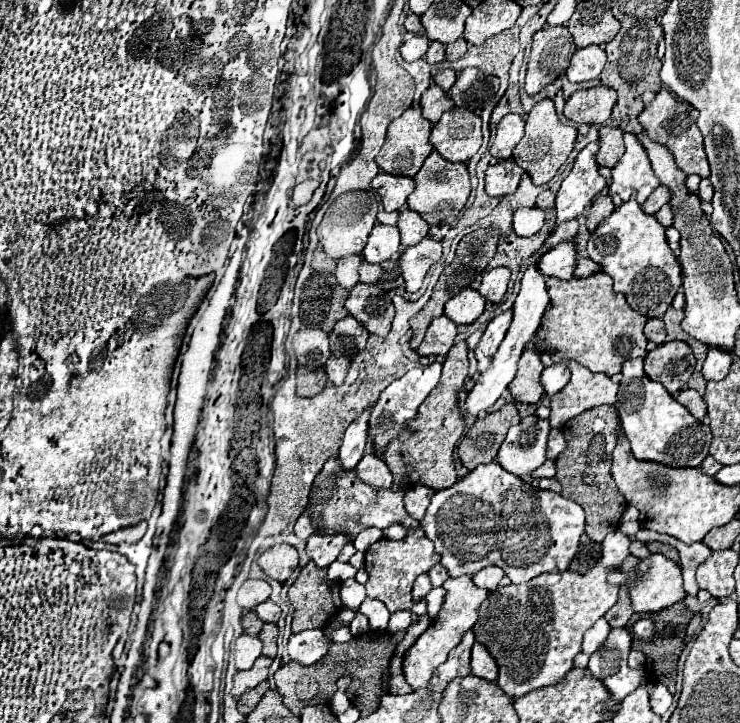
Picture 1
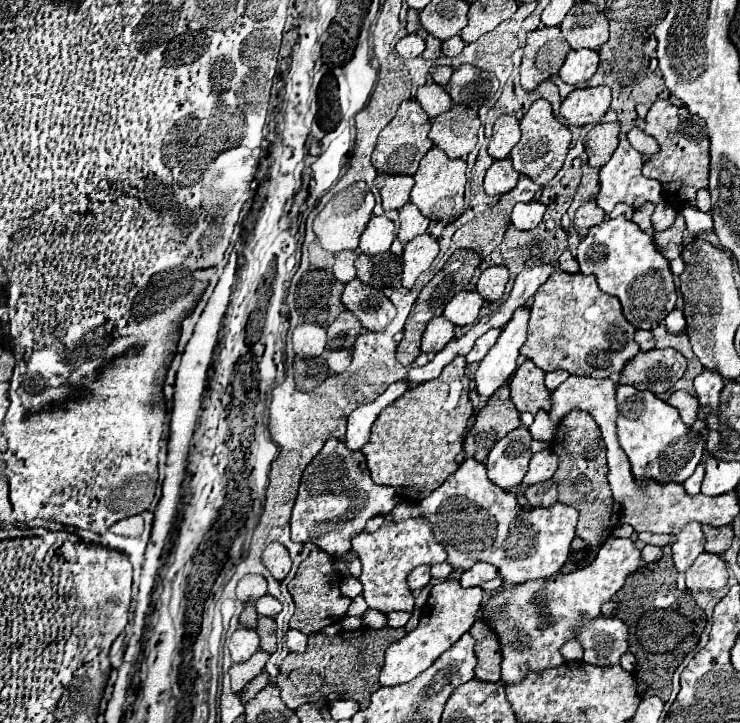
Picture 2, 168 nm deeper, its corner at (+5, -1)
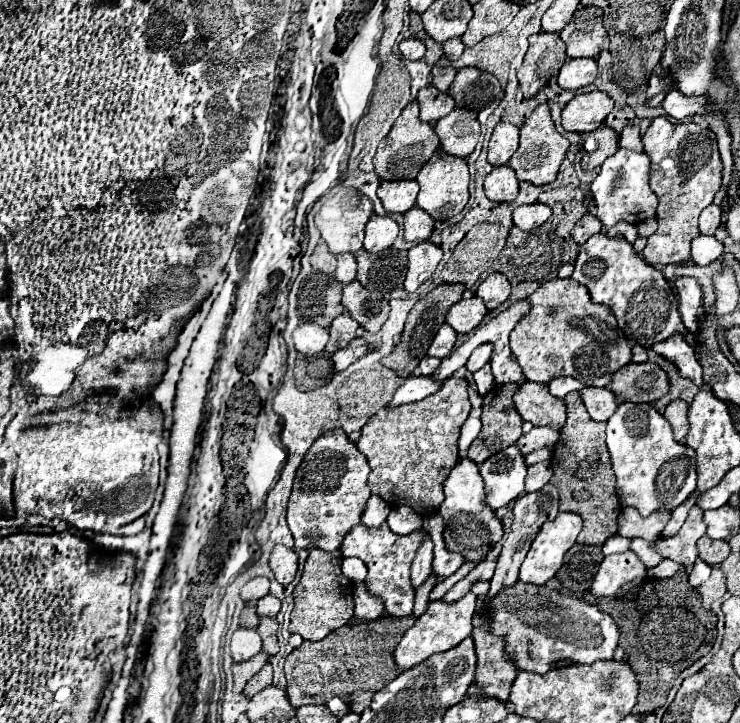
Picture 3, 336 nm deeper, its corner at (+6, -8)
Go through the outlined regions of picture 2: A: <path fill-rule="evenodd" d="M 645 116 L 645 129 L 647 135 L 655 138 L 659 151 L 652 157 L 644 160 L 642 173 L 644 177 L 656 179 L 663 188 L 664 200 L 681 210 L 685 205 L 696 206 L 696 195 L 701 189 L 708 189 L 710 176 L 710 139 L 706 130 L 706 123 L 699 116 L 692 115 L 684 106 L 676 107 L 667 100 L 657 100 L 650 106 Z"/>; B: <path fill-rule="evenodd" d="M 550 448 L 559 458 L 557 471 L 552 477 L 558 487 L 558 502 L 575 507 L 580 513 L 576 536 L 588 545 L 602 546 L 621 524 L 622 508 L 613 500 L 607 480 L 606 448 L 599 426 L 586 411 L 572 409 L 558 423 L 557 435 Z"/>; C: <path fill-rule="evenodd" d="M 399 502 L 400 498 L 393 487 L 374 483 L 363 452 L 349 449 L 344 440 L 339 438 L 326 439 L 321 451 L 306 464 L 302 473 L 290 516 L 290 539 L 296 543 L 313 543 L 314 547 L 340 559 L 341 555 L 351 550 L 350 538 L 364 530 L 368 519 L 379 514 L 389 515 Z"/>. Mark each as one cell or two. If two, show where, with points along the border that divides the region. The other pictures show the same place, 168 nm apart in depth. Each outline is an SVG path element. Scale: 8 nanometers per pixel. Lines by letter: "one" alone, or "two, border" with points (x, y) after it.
A: one
B: one
C: one

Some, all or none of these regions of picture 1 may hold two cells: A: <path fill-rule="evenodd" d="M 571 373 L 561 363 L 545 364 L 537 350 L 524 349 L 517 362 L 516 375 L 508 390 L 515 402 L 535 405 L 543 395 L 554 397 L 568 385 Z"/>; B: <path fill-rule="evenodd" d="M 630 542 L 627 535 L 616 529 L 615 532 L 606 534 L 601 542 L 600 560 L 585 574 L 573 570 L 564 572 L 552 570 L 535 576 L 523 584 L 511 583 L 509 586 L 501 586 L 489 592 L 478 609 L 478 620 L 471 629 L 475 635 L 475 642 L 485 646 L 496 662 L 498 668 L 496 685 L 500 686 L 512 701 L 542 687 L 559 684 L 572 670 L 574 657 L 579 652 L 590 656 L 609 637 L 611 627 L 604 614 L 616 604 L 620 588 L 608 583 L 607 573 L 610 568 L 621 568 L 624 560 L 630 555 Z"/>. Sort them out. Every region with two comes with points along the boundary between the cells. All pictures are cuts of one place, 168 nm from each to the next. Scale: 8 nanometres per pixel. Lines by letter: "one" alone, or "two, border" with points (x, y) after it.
A: two, border (546, 364), (539, 375), (539, 381), (545, 394)
B: two, border (603, 617), (600, 617), (583, 634), (580, 645), (581, 651)

